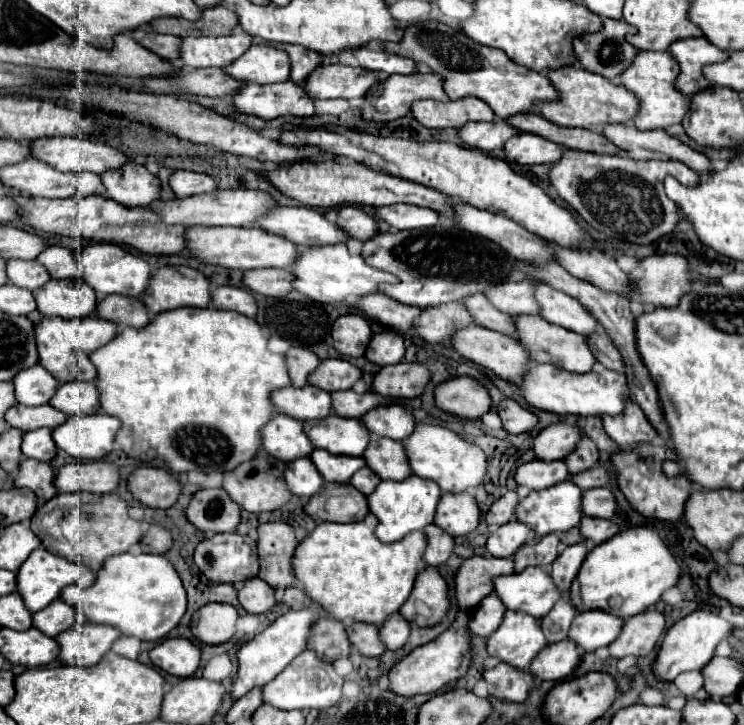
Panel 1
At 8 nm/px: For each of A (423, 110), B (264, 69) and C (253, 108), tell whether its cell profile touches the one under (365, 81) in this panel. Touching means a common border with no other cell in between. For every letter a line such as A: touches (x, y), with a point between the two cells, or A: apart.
A: apart
B: apart
C: touches (308, 93)

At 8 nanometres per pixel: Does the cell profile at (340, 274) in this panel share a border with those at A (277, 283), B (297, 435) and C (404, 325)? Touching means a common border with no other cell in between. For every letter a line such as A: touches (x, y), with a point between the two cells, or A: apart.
A: touches (292, 280)
B: apart
C: touches (362, 296)

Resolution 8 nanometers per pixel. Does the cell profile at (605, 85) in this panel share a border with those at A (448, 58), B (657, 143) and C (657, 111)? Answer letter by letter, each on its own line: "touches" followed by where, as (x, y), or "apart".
A: touches (554, 87)
B: touches (616, 123)
C: touches (634, 95)

